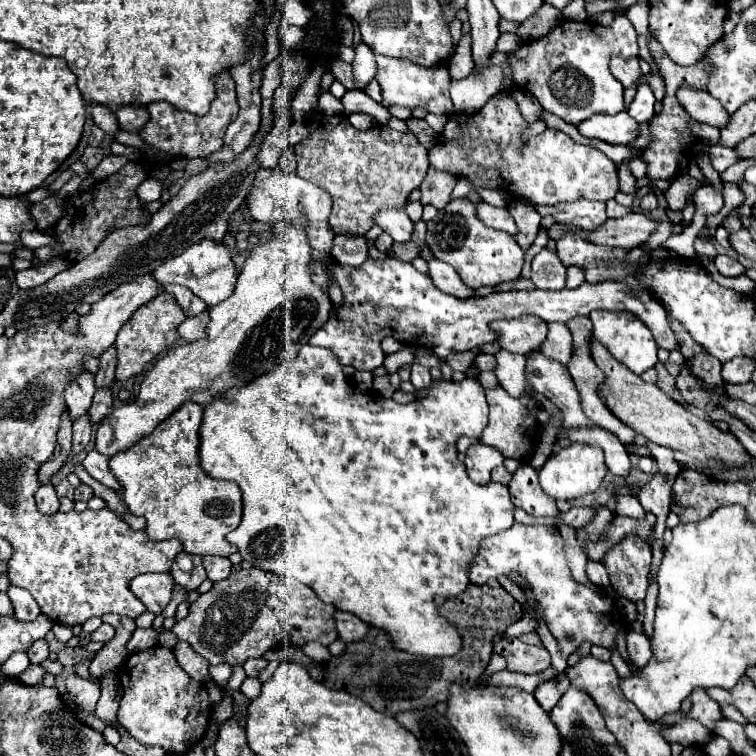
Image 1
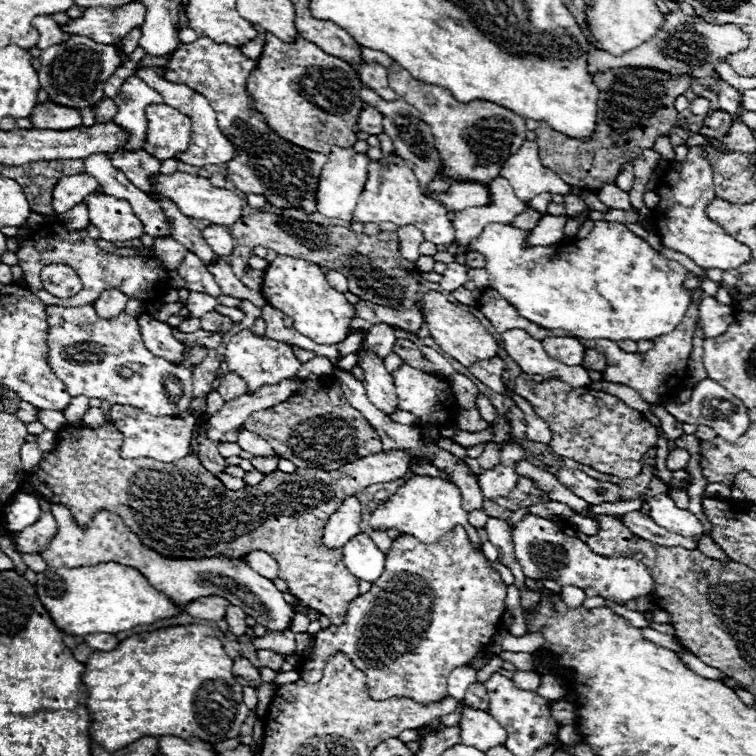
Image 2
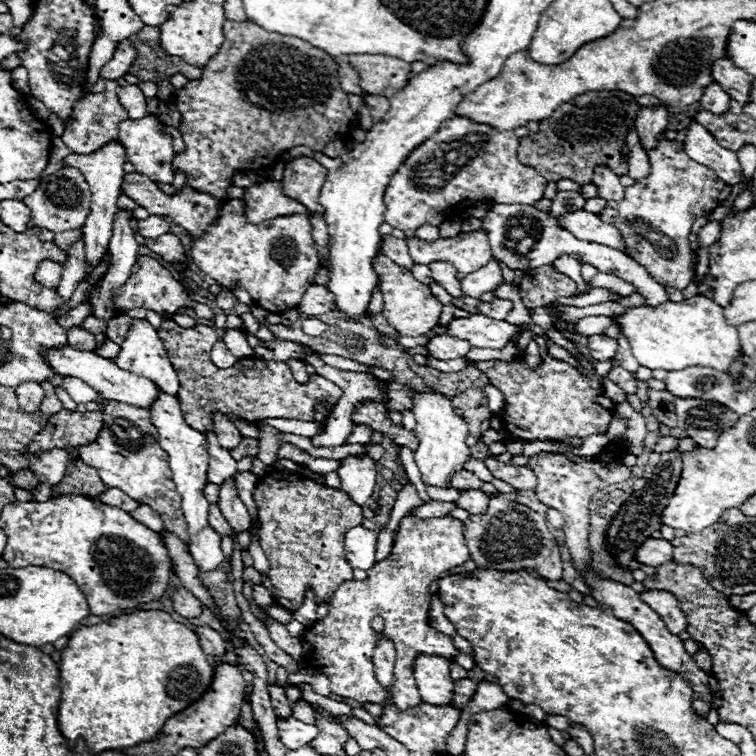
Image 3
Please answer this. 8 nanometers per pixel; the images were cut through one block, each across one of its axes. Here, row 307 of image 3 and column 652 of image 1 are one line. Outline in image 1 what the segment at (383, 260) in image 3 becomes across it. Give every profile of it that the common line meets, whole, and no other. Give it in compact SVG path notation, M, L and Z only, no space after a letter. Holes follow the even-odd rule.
M594 336L590 340L590 356L606 376L606 380L598 386L600 388L598 396L602 398L606 408L616 418L620 418L626 426L630 426L634 432L646 436L654 444L686 452L702 466L708 464L710 460L720 460L730 466L738 466L738 464L744 464L750 460L748 452L740 446L740 442L736 440L734 434L722 432L710 420L702 420L702 418L694 416L680 402L666 396L656 384L648 384L640 376L632 374L624 364L614 360L612 354L608 350L604 350L604 346L600 342L596 342Z

